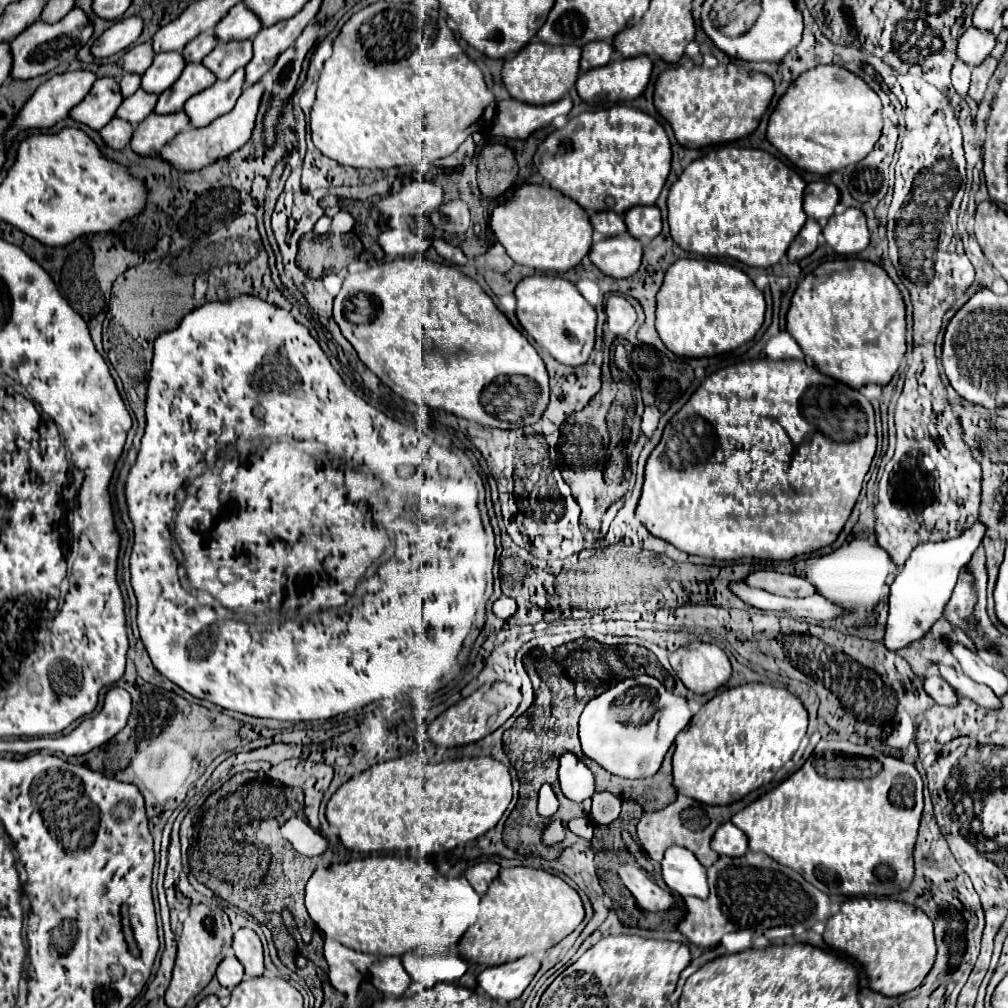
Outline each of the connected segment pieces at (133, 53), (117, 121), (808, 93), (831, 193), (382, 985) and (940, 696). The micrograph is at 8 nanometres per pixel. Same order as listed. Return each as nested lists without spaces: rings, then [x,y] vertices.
[[[151,42],[137,44],[137,46],[133,46],[125,54],[125,58],[123,58],[123,70],[125,72],[139,72],[139,74],[143,74],[149,68],[153,56],[155,56],[155,52],[153,52]]]
[[[113,118],[103,130],[101,130],[101,136],[103,140],[115,148],[115,150],[123,150],[129,146],[129,140],[133,136],[133,126],[127,122],[127,120],[121,120],[121,118]]]
[[[817,66],[809,72],[801,74],[785,92],[785,96],[779,100],[777,108],[773,110],[767,126],[767,140],[789,158],[791,164],[795,164],[801,170],[827,176],[835,170],[841,170],[849,164],[861,162],[875,146],[875,142],[881,136],[883,120],[881,120],[881,100],[869,88],[865,80],[861,80],[857,74],[841,68],[841,66]]]
[[[823,180],[807,184],[803,208],[809,218],[829,220],[833,216],[837,202],[839,202],[839,190],[835,184],[823,182]]]
[[[381,958],[377,964],[373,964],[369,974],[373,986],[385,994],[403,996],[405,990],[411,986],[411,978],[399,958]]]
[[[927,676],[923,680],[923,688],[937,704],[955,704],[957,702],[955,690],[941,676]]]

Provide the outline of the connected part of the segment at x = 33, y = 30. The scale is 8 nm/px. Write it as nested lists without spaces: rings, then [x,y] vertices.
[[[73,8],[65,18],[61,18],[55,24],[49,24],[45,20],[37,20],[37,24],[29,26],[25,32],[21,32],[11,42],[11,54],[13,54],[13,78],[35,78],[39,74],[45,74],[53,68],[57,68],[61,62],[69,62],[75,58],[75,54],[89,42],[93,36],[93,24],[89,22],[89,16],[81,8]]]

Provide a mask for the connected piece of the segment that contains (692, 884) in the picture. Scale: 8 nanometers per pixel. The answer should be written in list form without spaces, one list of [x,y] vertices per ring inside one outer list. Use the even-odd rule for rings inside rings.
[[[673,846],[665,852],[665,858],[661,862],[661,876],[665,884],[685,896],[705,898],[709,896],[709,884],[707,884],[707,868],[693,856],[693,852]]]

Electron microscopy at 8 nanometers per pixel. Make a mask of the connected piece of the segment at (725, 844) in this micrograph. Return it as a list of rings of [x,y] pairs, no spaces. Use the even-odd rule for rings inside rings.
[[[727,822],[713,834],[711,848],[721,856],[743,856],[747,852],[747,836],[737,826]]]

